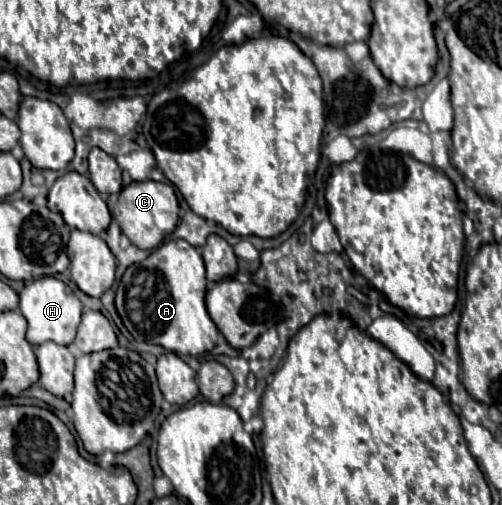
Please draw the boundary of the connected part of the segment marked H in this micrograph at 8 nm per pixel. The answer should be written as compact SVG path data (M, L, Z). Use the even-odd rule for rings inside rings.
M41 277L35 281L27 281L23 291L19 293L19 311L29 323L27 329L27 341L31 345L41 345L45 341L55 341L59 345L71 345L77 333L77 325L81 321L83 305L77 299L77 295L65 285L63 281L55 277Z

